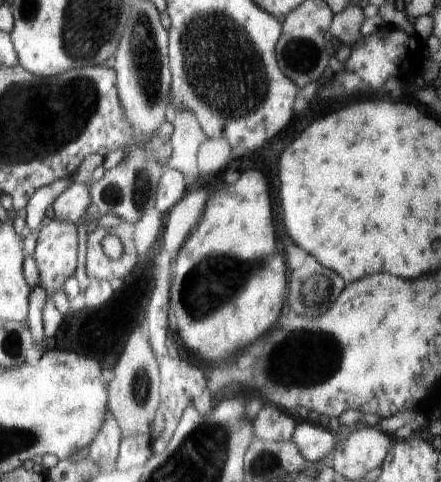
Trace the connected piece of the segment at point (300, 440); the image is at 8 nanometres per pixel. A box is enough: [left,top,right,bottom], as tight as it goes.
[292,423,336,464]

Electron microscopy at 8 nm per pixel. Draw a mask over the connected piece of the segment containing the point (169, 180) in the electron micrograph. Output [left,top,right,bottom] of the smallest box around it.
[157,169,191,215]

